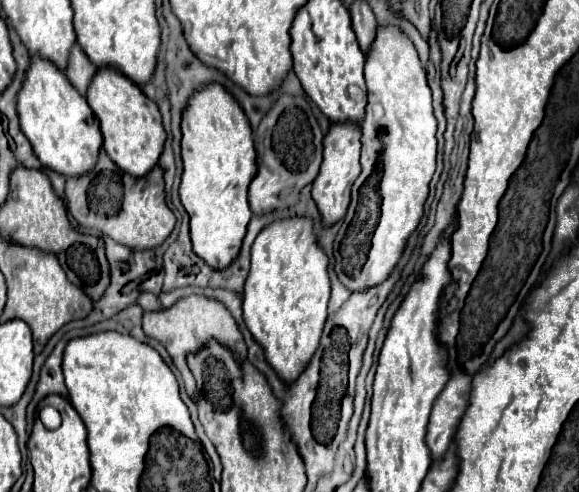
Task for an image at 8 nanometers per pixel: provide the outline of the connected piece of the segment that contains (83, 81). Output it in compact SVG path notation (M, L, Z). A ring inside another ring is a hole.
M76 45L72 49L72 55L70 55L70 69L66 71L66 77L70 79L70 83L78 89L78 93L82 97L88 95L88 87L90 87L94 75L96 75L96 67L82 53L82 49Z

